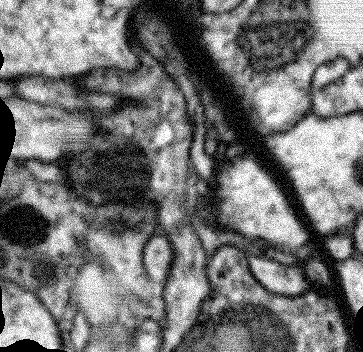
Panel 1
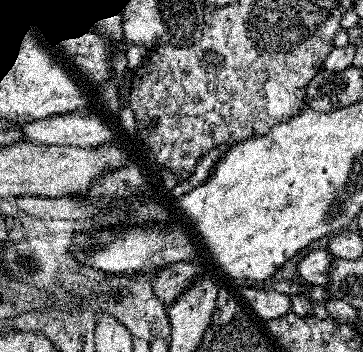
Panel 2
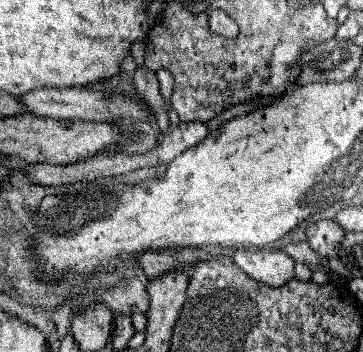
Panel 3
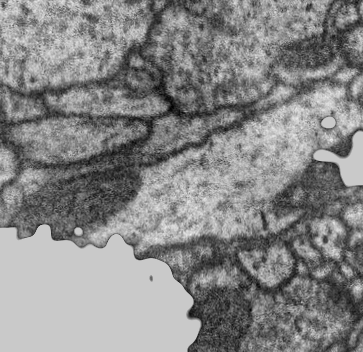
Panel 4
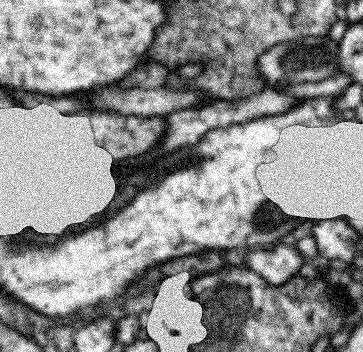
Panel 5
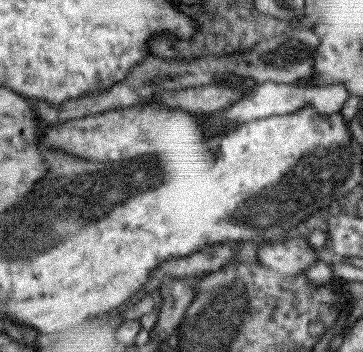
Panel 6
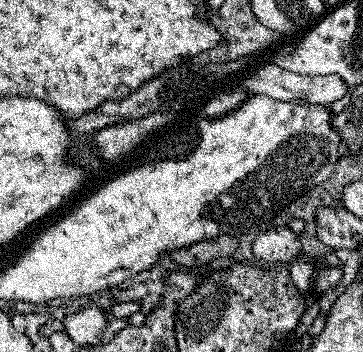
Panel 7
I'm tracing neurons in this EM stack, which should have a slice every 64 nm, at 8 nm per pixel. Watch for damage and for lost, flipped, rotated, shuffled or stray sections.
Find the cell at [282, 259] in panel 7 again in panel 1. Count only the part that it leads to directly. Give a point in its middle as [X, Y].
[279, 280]

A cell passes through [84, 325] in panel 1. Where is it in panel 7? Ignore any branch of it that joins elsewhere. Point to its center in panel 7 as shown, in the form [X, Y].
[63, 346]

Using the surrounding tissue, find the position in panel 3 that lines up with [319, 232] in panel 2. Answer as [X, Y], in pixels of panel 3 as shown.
[324, 202]

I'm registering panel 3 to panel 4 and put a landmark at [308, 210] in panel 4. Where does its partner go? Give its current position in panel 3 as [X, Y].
[308, 214]

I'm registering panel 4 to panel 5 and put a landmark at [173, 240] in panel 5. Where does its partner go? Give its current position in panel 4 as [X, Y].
[176, 230]

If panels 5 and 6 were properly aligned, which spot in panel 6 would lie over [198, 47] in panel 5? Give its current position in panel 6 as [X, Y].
[201, 50]

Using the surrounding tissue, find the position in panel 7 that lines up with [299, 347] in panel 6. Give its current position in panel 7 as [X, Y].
[285, 339]

